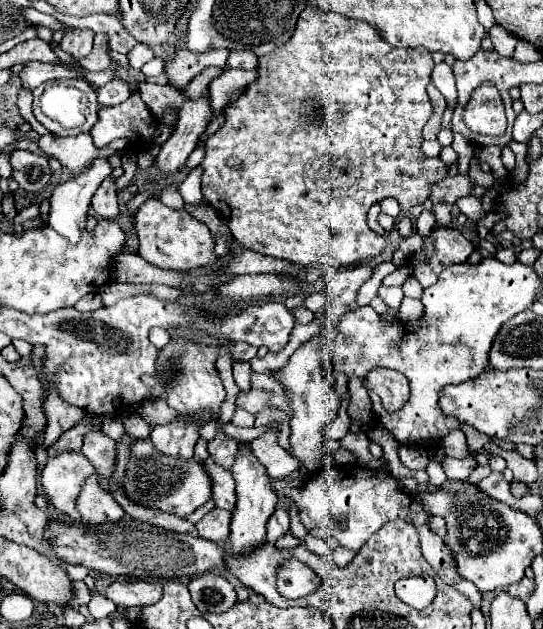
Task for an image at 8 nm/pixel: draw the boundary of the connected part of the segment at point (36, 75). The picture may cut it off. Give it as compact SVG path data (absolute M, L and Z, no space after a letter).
M30 61L24 63L24 71L20 73L22 85L36 89L38 85L50 81L50 79L78 79L76 73L64 69L62 65L50 65L50 63L40 63L40 61Z

